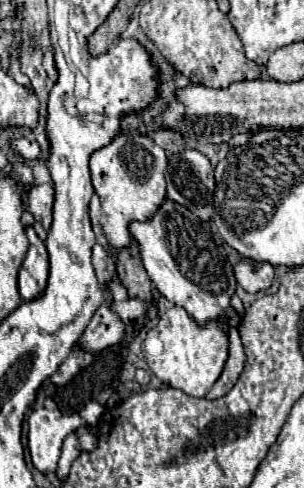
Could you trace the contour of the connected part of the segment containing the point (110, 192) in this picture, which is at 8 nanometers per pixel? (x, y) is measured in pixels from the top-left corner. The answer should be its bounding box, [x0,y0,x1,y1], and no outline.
[90,136,168,250]

